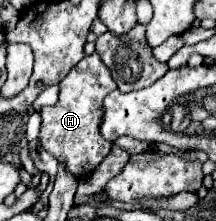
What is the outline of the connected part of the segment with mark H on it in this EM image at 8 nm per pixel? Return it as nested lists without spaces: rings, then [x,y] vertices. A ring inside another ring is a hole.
[[[94,52],[92,56],[84,56],[60,82],[60,100],[54,106],[44,106],[40,110],[40,146],[50,152],[58,160],[58,164],[62,164],[76,178],[90,176],[112,148],[112,144],[100,136],[102,100],[112,90],[116,90],[116,82],[104,68],[100,56],[96,56]]]

